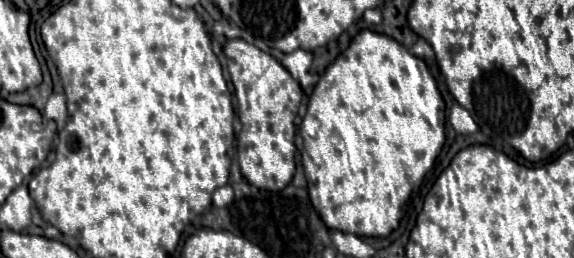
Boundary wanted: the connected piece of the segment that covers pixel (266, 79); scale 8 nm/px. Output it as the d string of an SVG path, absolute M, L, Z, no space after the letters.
M228 40L224 46L224 54L228 56L227 70L230 81L236 88L237 113L242 122L242 130L237 135L237 162L240 172L256 188L276 192L276 188L284 188L284 184L290 184L296 170L296 162L292 162L292 150L296 154L296 146L292 144L292 132L296 132L294 118L302 100L302 88L274 56L262 52L260 48L244 40Z

